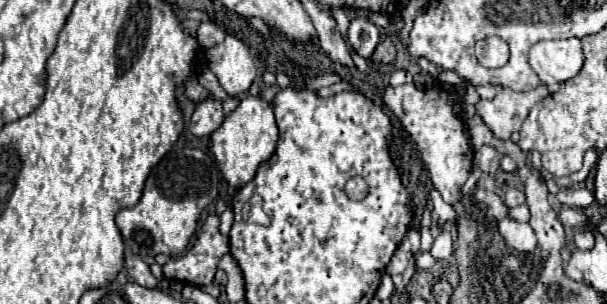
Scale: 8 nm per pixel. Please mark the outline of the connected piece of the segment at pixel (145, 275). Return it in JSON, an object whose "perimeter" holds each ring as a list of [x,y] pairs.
{"perimeter":[[[132,254],[132,256],[126,258],[126,272],[128,272],[128,276],[130,276],[134,282],[138,282],[140,286],[146,286],[146,288],[158,288],[158,286],[162,286],[162,282],[158,282],[158,280],[152,276],[148,264],[146,264],[138,254]]]}

